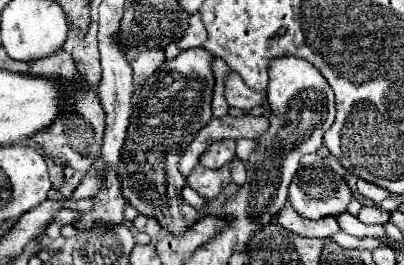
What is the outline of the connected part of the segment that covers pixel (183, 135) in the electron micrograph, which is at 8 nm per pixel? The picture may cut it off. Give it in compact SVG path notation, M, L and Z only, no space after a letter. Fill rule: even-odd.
M203 47L183 49L173 61L163 63L133 95L135 107L123 147L123 163L117 169L125 199L141 215L155 217L163 229L175 235L183 235L199 219L199 213L179 195L185 177L177 169L177 159L181 157L185 143L213 119L213 59L215 57Z

